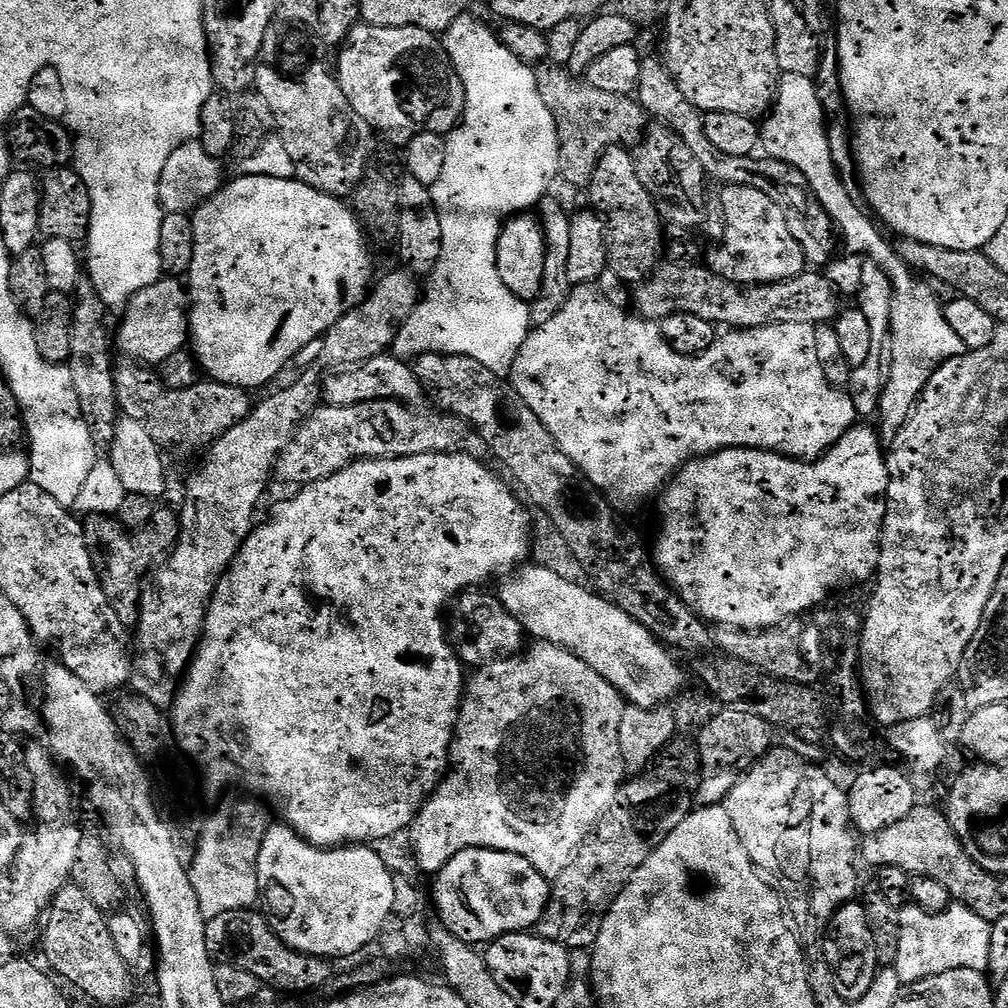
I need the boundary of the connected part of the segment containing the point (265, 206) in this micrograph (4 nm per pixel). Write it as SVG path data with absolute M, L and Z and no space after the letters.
M237 175L235 179L229 179L194 212L194 220L198 225L198 267L195 269L197 272L192 284L190 280L190 348L199 360L201 369L211 379L219 384L255 390L270 383L303 348L310 347L315 340L317 343L328 333L330 326L338 322L338 318L357 308L368 297L374 275L372 276L372 256L368 253L369 241L360 218L349 205L348 208L344 205L347 203L341 197L319 192L314 186L295 178L287 180L273 176Z

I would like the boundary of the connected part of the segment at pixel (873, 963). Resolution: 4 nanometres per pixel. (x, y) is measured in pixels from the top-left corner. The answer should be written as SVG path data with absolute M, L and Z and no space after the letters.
M856 903L844 904L835 913L828 925L831 946L826 947L822 954L823 959L833 970L839 995L850 1002L856 1002L866 996L866 991L873 986L882 966L878 940L868 914L862 905Z

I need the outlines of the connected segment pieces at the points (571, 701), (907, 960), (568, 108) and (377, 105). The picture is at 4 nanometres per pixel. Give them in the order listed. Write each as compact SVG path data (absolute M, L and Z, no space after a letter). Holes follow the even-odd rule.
M540 642L535 646L537 648L529 647L523 654L517 654L511 658L497 658L491 664L483 665L477 671L480 673L473 680L471 677L467 681L466 695L454 741L454 763L446 779L439 789L432 793L410 829L412 852L416 855L417 866L424 872L429 874L441 872L446 862L450 862L450 858L454 858L454 854L462 850L493 848L499 852L509 852L526 858L526 862L530 862L534 870L538 870L547 880L554 882L572 865L580 849L593 835L594 829L604 819L604 815L611 810L612 803L616 801L621 788L626 783L626 769L622 758L622 722L626 718L626 704L623 699L620 699L619 690L606 678L602 678L602 674L598 674L586 662L582 662L582 658L578 658L573 652L547 642ZM576 698L615 698L616 700L576 701ZM576 724L580 728L600 728L600 740L576 740Z
M953 903L947 911L930 914L917 906L904 906L900 912L900 942L894 967L901 985L911 986L948 970L978 970L987 973L992 945L992 924L978 918L974 910Z
M544 62L535 69L540 96L546 102L558 130L560 143L560 171L568 184L587 189L594 178L594 170L608 148L639 145L645 139L650 117L635 95L623 96L598 90L587 79L573 76L567 67Z
M360 22L352 29L344 50L340 56L340 72L338 68L342 94L350 98L350 106L362 114L362 118L373 130L384 132L390 143L406 146L423 132L447 134L463 120L464 110L468 107L467 92L437 33L421 28L379 28Z

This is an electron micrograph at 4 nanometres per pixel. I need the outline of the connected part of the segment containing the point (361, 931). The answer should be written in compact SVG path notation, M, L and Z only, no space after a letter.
M283 822L273 823L269 827L266 838L262 842L262 850L258 858L258 878L260 879L260 890L262 893L262 904L265 904L268 925L294 950L298 950L307 956L322 956L333 958L332 956L356 956L363 948L368 948L380 940L382 933L389 927L388 919L393 919L394 902L394 872L388 869L388 864L375 852L372 846L341 846L339 848L317 848L315 844L309 844L308 841L298 836L294 829L288 827Z

